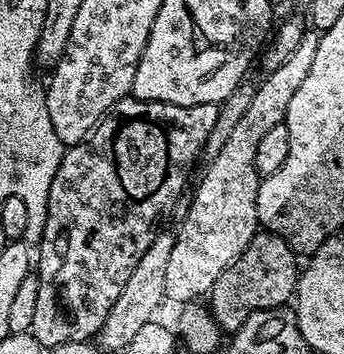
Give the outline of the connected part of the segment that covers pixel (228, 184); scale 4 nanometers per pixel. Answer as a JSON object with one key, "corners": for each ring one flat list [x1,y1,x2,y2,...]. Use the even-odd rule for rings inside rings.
{"corners":[[305,30,290,58,278,70,265,75,261,84,255,85,254,98,250,98,246,114,242,114,241,120,234,125,234,130,222,146,218,158,207,161,208,169,192,196,192,205,189,206,180,229,176,228,174,232,176,241,170,262,167,263,164,292,169,301,177,300,177,305,187,306,199,301,199,296,207,297,214,282,218,282,218,274,222,274,226,266,238,259,242,250,246,250,246,246,250,246,250,242,256,237,256,203,262,178,254,170,254,154,260,139,272,127,284,123,290,110,290,98,294,98,298,86,302,86,306,74,310,74,320,37,321,33,315,30]]}

